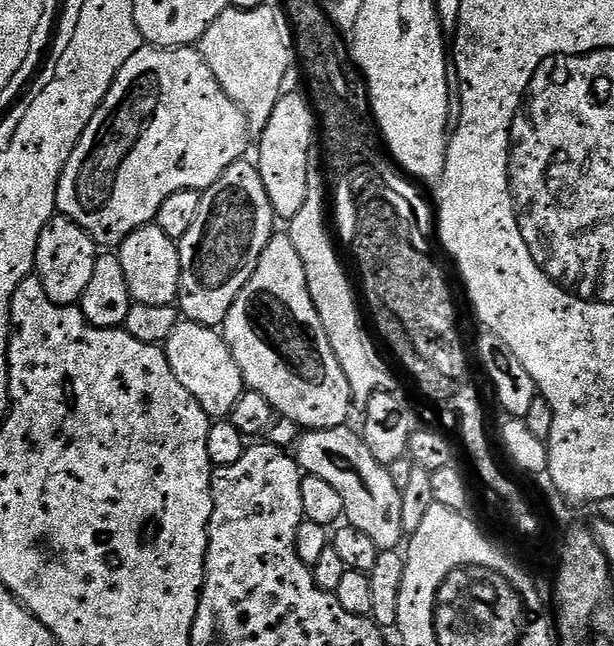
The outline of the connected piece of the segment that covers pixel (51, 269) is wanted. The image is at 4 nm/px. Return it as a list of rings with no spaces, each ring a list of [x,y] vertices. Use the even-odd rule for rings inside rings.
[[[59,214],[48,221],[38,238],[35,275],[39,276],[44,293],[55,304],[79,305],[86,285],[94,274],[94,262],[98,255],[98,245],[72,220]]]

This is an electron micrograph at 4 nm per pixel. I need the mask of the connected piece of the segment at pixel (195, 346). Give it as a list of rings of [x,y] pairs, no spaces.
[[[185,319],[177,323],[176,329],[170,334],[166,351],[170,370],[174,370],[174,378],[178,378],[178,382],[182,382],[186,390],[190,390],[204,413],[209,418],[231,417],[238,398],[246,391],[246,385],[242,370],[238,370],[238,362],[234,362],[234,354],[229,350],[223,335],[217,329]]]

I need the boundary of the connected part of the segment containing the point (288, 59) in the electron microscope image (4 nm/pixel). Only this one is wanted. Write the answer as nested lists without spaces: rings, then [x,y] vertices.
[[[230,6],[218,14],[198,41],[200,57],[210,66],[214,78],[226,90],[226,94],[240,107],[248,123],[249,133],[258,134],[270,120],[273,108],[280,101],[281,79],[286,68],[294,64],[294,45],[288,17],[283,11],[272,8],[236,8]]]

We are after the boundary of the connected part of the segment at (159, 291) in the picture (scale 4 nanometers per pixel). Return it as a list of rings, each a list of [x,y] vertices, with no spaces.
[[[155,222],[143,224],[134,230],[118,245],[118,255],[122,262],[122,274],[126,274],[126,286],[130,290],[133,301],[146,306],[175,305],[180,294],[180,249],[177,241],[166,238]]]

